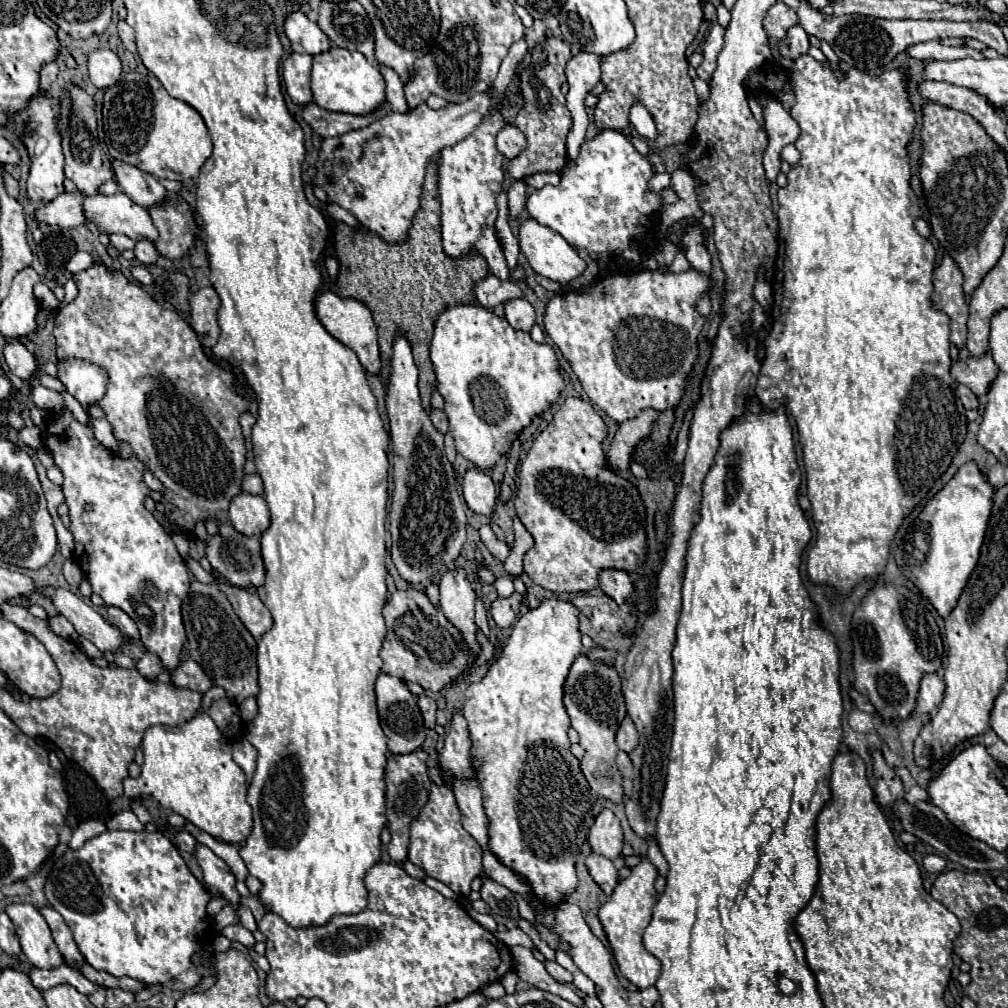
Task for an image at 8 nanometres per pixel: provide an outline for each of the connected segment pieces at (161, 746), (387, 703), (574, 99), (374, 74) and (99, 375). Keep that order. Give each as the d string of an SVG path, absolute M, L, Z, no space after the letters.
M204 712L180 726L152 726L142 740L144 764L138 778L124 780L124 796L152 796L216 840L238 844L252 832L252 808L246 802L246 774L232 760L228 740Z
M380 674L376 680L376 698L378 698L378 714L384 734L388 736L388 750L392 754L410 754L422 746L426 740L426 728L422 722L422 714L416 706L416 698L408 690L408 686L390 674Z
M580 52L570 58L566 66L566 78L568 78L568 94L566 94L566 104L568 110L572 112L574 126L568 134L568 158L574 160L584 136L586 136L586 112L584 112L584 98L586 94L600 82L600 58L596 54Z
M332 46L328 52L314 56L312 66L312 92L314 102L332 112L346 112L366 116L376 112L384 102L384 78L378 68L374 68L360 52L350 52L338 46Z
M58 362L58 380L82 406L92 406L106 394L106 374L104 370L100 370L100 366L92 362Z

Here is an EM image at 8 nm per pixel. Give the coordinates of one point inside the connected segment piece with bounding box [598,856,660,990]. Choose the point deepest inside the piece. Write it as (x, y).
(627, 912)

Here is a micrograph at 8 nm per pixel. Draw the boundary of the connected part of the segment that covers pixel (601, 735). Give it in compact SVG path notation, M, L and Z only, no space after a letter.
M578 656L570 668L564 684L564 706L572 720L572 728L580 734L580 746L586 750L582 762L582 772L590 788L602 798L614 804L622 804L622 774L616 766L616 730L626 716L624 696L620 690L620 678L612 666L600 666L600 662L588 662L588 658Z

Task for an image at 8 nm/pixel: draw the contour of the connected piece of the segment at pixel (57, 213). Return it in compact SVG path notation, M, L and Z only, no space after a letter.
M80 190L64 192L56 200L44 204L34 212L34 216L40 220L40 224L54 224L60 228L76 228L86 222L86 214L82 208L86 194Z

